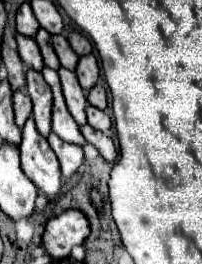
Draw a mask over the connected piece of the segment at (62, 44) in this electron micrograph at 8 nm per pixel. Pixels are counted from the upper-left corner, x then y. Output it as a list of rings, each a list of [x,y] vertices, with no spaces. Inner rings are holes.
[[[52,35],[52,45],[54,45],[54,51],[56,51],[62,67],[74,71],[76,63],[78,63],[78,55],[72,51],[68,39],[64,35]]]

